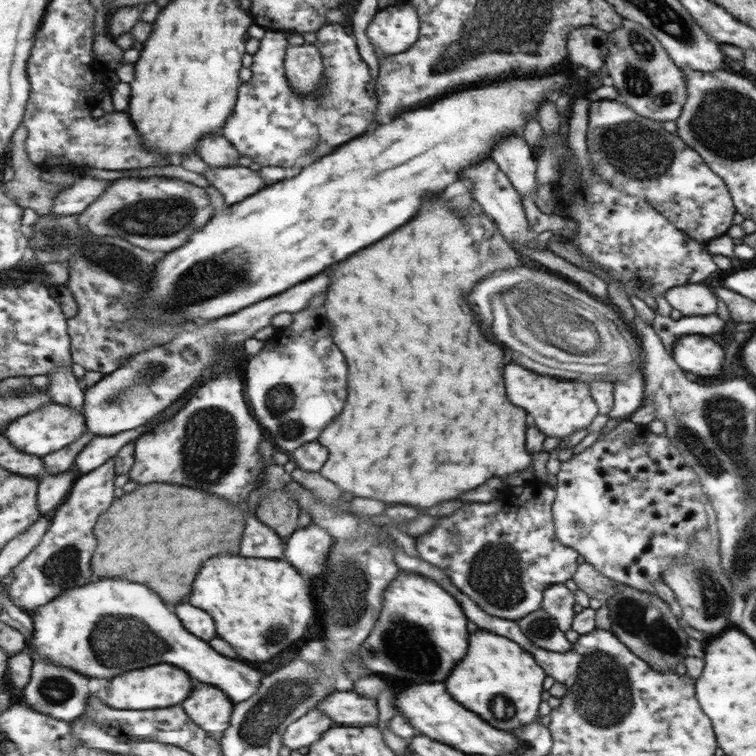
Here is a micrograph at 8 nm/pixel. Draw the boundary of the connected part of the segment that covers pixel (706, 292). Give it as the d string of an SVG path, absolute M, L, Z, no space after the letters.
M699 283L671 287L665 291L664 298L681 316L709 316L717 304L711 290Z

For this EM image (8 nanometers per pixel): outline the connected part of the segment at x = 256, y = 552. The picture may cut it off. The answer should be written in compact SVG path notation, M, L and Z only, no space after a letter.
M251 510L245 519L245 536L243 536L243 554L249 558L283 558L283 544L286 544L269 526L255 518Z

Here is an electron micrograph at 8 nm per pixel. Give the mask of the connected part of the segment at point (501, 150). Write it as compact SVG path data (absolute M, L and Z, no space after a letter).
M522 137L501 138L491 152L489 158L499 167L521 195L533 199L536 195L535 170L537 155L530 144Z

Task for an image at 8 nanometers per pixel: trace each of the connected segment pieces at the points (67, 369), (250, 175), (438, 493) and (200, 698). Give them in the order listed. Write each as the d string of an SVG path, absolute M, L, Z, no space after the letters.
M59 366L51 374L47 374L49 386L47 393L55 403L71 406L77 412L84 412L86 389L79 386L80 380L75 378L71 366Z
M245 166L209 167L203 175L211 181L211 186L221 192L224 203L230 205L267 188L267 181L261 177L259 170L251 170Z
M431 198L425 202L425 208L417 214L417 220L409 220L405 228L397 228L393 236L385 236L385 240L379 240L373 244L373 248L365 248L365 252L357 252L349 256L349 260L343 260L341 264L335 264L331 270L331 286L325 294L325 312L329 316L329 322L333 324L333 340L337 340L337 348L343 352L347 360L347 402L333 418L329 426L321 430L321 444L329 448L329 464L321 468L321 476L329 482L337 484L343 492L351 492L355 498L373 498L385 504L405 504L415 508L429 508L433 504L439 504L443 500L455 498L467 490L473 490L481 486L485 480L493 476L503 476L517 472L525 466L529 466L531 458L525 450L525 412L517 406L511 406L503 392L503 352L499 346L487 342L477 328L477 318L469 310L465 302L465 294L471 288L471 282L475 284L479 278L503 270L509 266L519 264L519 256L507 246L507 240L501 238L502 233L490 218L485 216L453 216L445 202L441 198Z
M197 684L197 690L189 700L185 700L184 709L201 728L213 739L223 739L225 731L232 722L236 705L233 700L211 684Z

